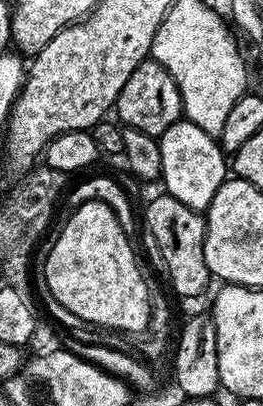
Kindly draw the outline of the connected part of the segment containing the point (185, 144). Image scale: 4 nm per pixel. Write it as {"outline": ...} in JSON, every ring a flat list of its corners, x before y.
{"outline":[[180,120,162,134,158,139,158,147,162,161,160,182,161,185,166,185,163,186,165,193,180,200,180,204,188,208,199,212,206,211,212,204,212,196,216,196,216,192,228,177,228,158,215,135,204,132,204,128,189,120]]}

